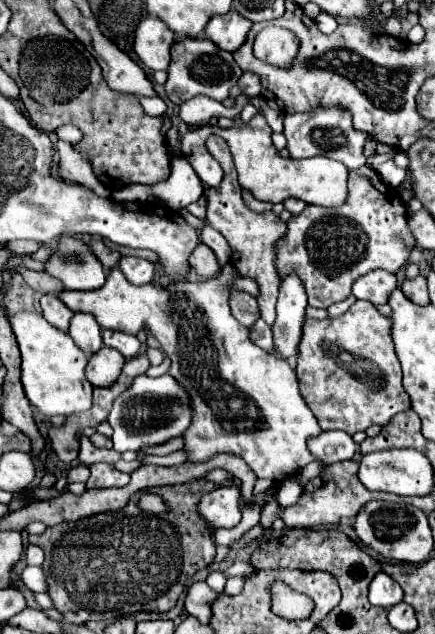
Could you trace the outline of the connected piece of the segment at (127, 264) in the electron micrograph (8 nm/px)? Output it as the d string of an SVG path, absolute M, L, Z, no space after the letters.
M132 256L120 258L118 268L124 272L130 284L148 284L154 276L154 264L142 258L132 258Z

